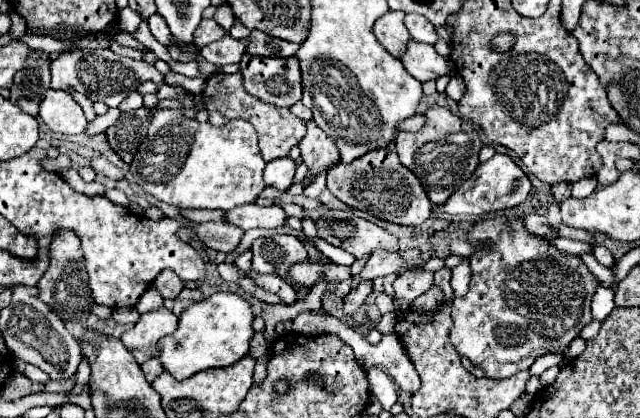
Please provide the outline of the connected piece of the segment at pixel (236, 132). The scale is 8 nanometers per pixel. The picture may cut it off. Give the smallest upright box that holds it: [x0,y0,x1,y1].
[130,95,264,209]

